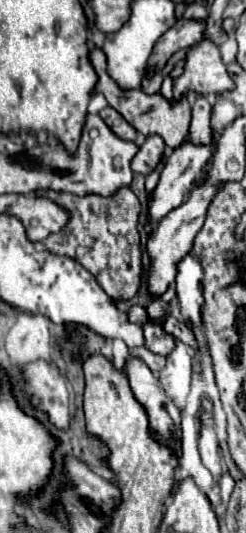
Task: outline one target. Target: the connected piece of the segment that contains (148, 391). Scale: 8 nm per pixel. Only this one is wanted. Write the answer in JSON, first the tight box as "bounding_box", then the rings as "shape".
{"bounding_box":[125,356,181,456],"shape":[[[131,356],[125,362],[125,374],[129,378],[129,386],[131,386],[135,400],[145,408],[145,412],[149,416],[151,436],[159,444],[171,448],[175,452],[175,456],[179,456],[181,430],[179,430],[175,418],[171,416],[169,398],[163,392],[163,388],[159,386],[159,380],[151,372],[151,368],[135,356]]]}

